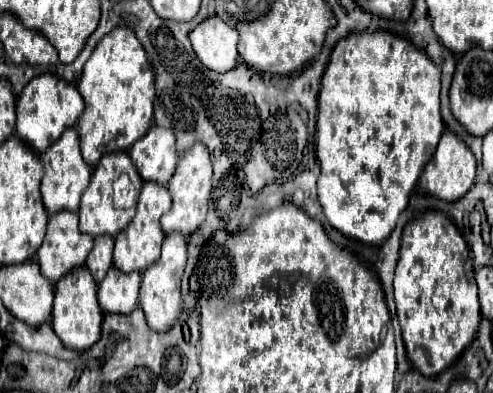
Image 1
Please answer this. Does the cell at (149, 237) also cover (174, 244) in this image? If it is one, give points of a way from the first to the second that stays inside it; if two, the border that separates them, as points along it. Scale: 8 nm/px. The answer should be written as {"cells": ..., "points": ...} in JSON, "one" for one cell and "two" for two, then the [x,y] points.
{"cells":"two","points":[[142,274],[148,269],[148,266],[150,266],[150,264],[156,263],[156,260],[160,257],[161,247],[163,241],[165,240],[165,234]]}

